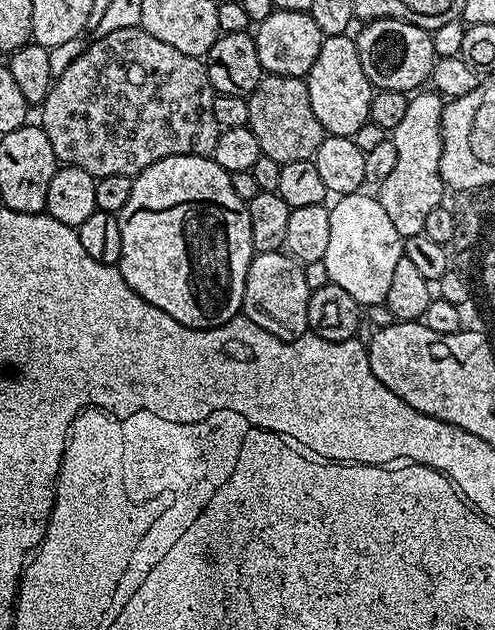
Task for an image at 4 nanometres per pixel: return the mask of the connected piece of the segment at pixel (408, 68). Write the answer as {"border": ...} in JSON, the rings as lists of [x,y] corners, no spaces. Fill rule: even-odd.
{"border":[[[374,18],[355,35],[358,48],[358,60],[362,60],[362,72],[372,81],[376,90],[401,90],[405,92],[415,91],[423,82],[427,83],[432,76],[432,63],[436,61],[437,54],[432,47],[432,35],[423,30],[421,26],[415,26],[409,22],[403,22],[397,18]]]}

